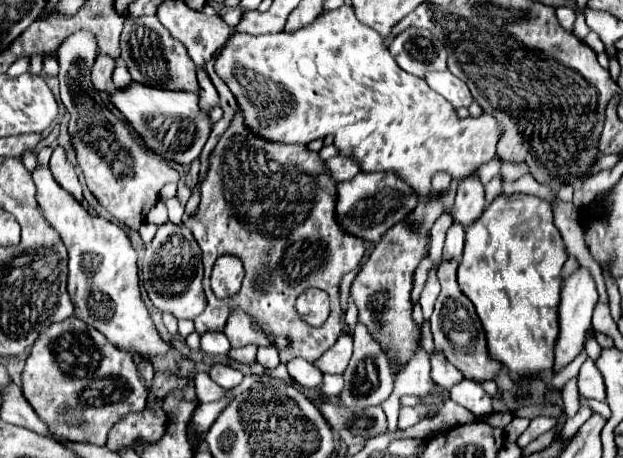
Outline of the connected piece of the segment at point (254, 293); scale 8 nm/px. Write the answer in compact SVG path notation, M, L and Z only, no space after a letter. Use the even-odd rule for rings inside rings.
M237 108L231 126L221 134L209 154L209 170L199 182L201 202L195 214L183 222L203 250L207 308L193 320L199 336L205 332L223 332L229 314L241 308L265 334L291 338L291 346L281 350L283 364L295 356L315 362L335 344L339 332L347 328L341 320L339 282L343 274L359 264L365 252L365 242L345 236L337 228L337 220L333 220L335 186L337 182L323 168L317 152L305 146L287 146L257 138L245 126L243 114ZM225 254L237 256L243 262L245 278L239 294L229 300L217 300L209 286L211 268ZM307 288L321 288L329 294L331 316L321 328L305 324L295 310L297 296Z

